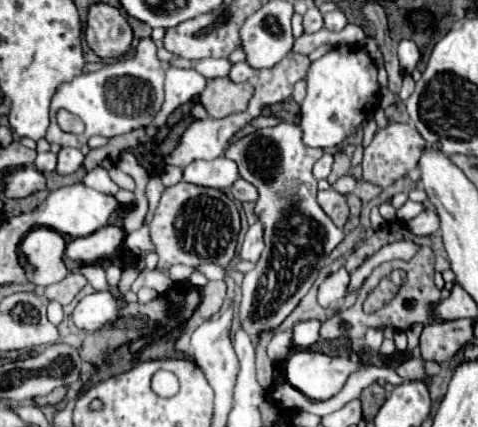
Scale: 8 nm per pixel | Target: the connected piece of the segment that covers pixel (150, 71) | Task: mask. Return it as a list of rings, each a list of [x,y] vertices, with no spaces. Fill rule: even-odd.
[[[143,38],[139,46],[127,58],[121,58],[113,64],[105,64],[97,72],[85,72],[75,76],[69,84],[59,86],[51,100],[51,126],[47,130],[45,140],[59,146],[73,146],[81,148],[91,136],[99,134],[105,138],[113,138],[135,128],[147,126],[155,120],[155,114],[161,110],[165,94],[163,94],[163,80],[165,80],[165,64],[157,58],[157,46],[151,38]],[[65,108],[77,114],[85,122],[85,134],[75,136],[67,134],[55,122],[55,112]]]

